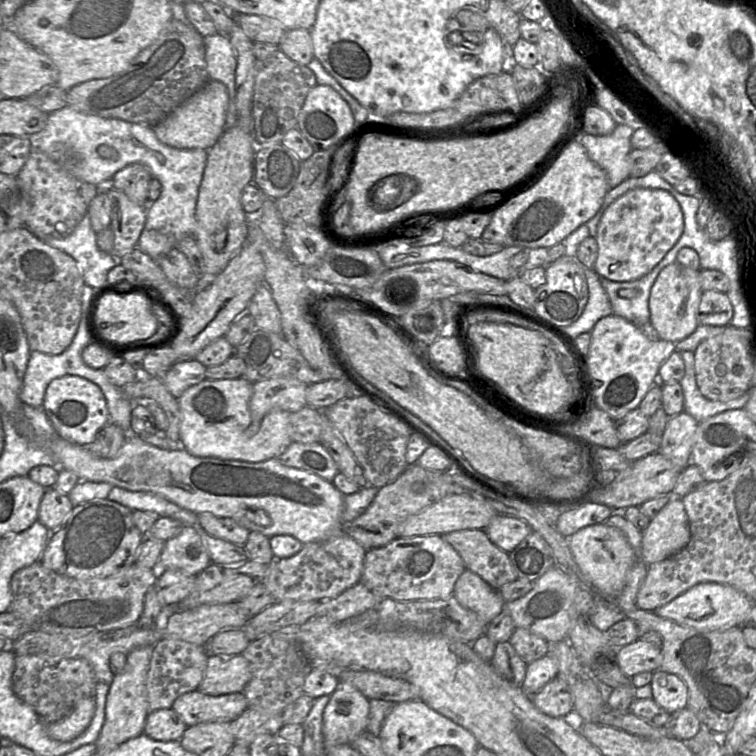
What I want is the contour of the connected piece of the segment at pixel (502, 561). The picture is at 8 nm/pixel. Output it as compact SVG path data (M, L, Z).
M485 529L460 530L440 535L449 543L463 560L465 569L480 576L492 588L498 590L503 585L517 579L508 554L494 545Z

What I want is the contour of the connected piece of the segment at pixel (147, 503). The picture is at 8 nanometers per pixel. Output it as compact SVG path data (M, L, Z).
M114 486L107 498L131 510L152 511L156 512L160 517L170 517L180 520L185 525L191 525L195 528L200 527L198 525L198 514L152 492L130 491Z

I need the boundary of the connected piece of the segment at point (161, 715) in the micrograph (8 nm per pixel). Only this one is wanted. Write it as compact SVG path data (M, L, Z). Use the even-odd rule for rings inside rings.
M159 709L149 712L144 734L157 741L180 740L187 728L182 717L173 709Z

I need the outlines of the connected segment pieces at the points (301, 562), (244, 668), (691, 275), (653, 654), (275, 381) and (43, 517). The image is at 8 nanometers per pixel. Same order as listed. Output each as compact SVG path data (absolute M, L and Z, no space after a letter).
M342 532L321 542L303 544L302 549L288 558L273 559L267 566L262 583L276 602L323 601L331 599L357 584L362 576L366 550Z
M209 655L198 689L211 696L242 692L252 676L250 662L242 655Z
M675 261L664 267L657 276L650 292L649 310L650 323L660 339L676 343L688 337L698 327L698 308L703 293L700 271Z
M640 639L618 648L616 658L621 672L629 678L641 672L655 672L662 662L661 648Z
M275 377L253 383L249 409L257 421L270 411L297 412L306 406L307 385L293 377Z
M48 488L39 505L38 521L50 531L57 530L69 517L74 505L68 495Z

